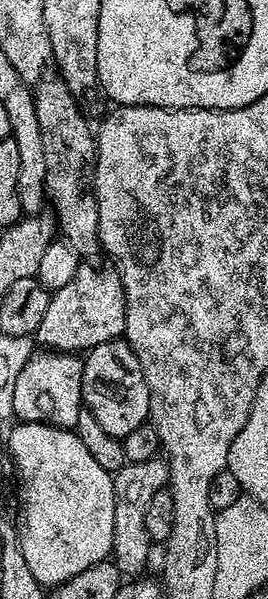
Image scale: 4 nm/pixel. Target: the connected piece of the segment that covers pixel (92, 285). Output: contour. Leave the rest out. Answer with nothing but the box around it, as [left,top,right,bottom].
[36,263,126,354]

